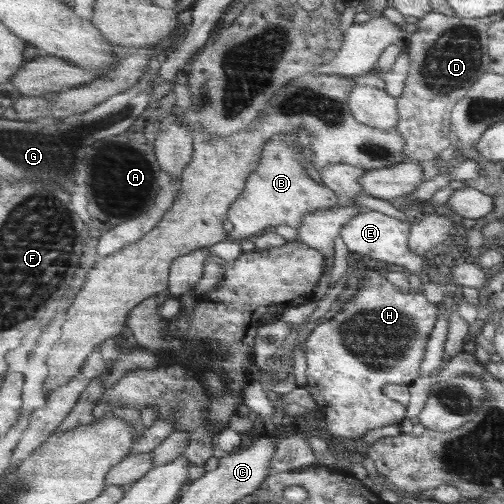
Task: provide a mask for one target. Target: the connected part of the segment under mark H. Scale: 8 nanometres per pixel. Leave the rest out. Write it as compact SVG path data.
M363 267L355 272L358 290L352 300L335 306L334 311L324 320L312 325L306 338L305 358L307 369L306 389L324 412L327 430L341 438L362 438L368 430L381 426L400 424L407 414L407 406L392 402L382 394L384 384L410 385L419 379L419 366L426 350L428 336L438 321L440 312L437 304L422 298L420 292L410 296L400 292L376 269Z

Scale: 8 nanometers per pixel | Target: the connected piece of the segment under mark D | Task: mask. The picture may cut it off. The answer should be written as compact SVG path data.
M430 11L418 20L418 30L406 39L406 50L409 55L409 75L402 94L396 98L398 107L398 132L404 138L404 154L416 161L432 160L448 148L453 141L451 113L469 92L472 85L483 74L489 72L488 48L486 48L486 30L490 18L470 18L453 14L440 14Z

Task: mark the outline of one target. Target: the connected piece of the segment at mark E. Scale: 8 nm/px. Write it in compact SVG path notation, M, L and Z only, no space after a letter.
M366 210L350 219L340 230L348 251L370 259L378 259L382 263L390 263L404 267L408 274L424 276L423 256L415 254L409 248L411 227L410 223L390 217L382 212Z

